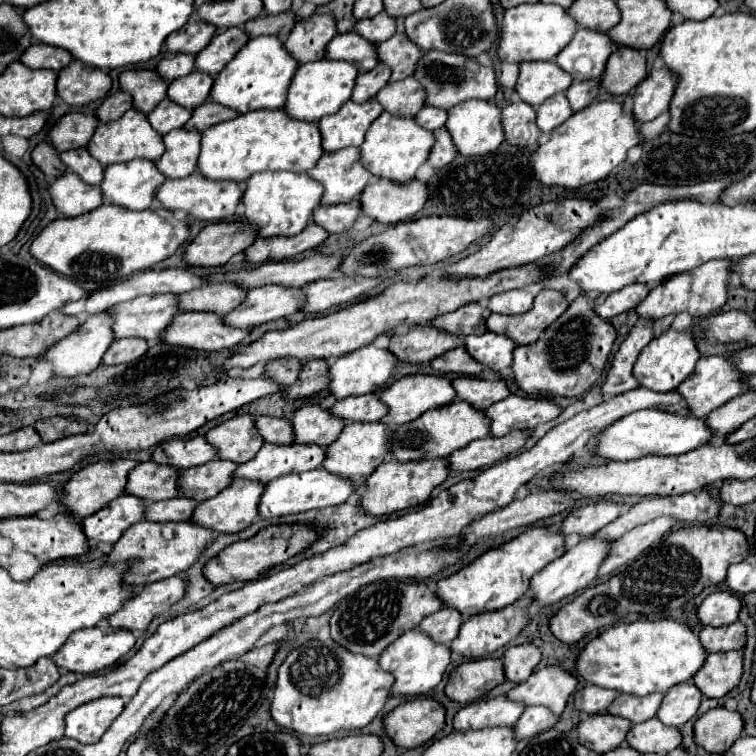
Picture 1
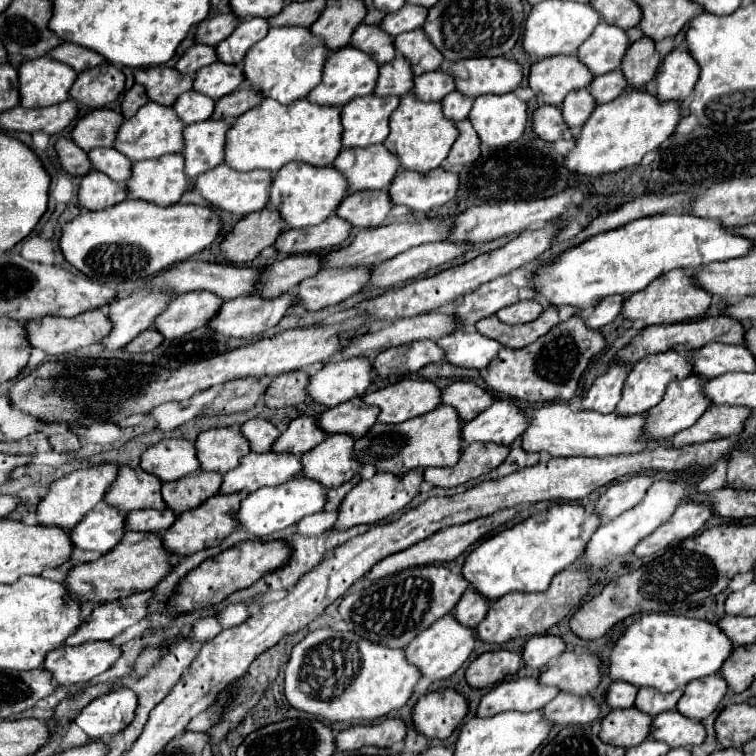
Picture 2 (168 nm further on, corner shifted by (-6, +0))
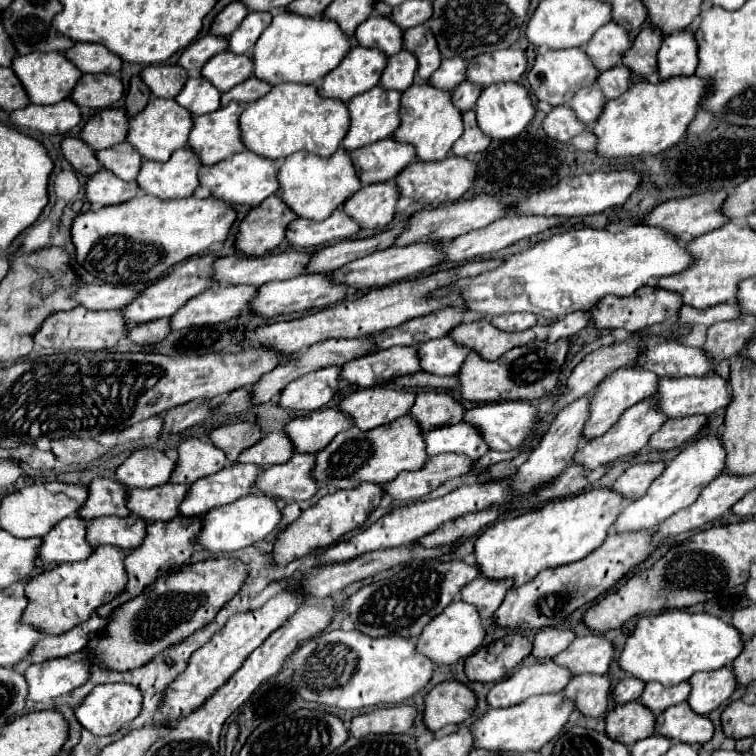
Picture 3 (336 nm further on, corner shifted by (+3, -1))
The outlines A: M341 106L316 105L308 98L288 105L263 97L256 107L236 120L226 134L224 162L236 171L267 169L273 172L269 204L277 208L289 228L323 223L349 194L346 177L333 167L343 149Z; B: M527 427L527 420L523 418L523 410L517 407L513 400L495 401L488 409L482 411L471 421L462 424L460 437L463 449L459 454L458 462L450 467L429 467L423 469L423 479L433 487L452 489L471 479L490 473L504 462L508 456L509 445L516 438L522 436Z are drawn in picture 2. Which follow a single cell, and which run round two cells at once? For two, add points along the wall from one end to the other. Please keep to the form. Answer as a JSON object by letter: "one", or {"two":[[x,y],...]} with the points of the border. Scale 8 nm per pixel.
{"A":{"two":[[332,165],[315,166],[301,160],[290,160],[274,173]]},"B":{"two":[[463,446],[476,441],[491,441],[496,445],[508,446]]}}

